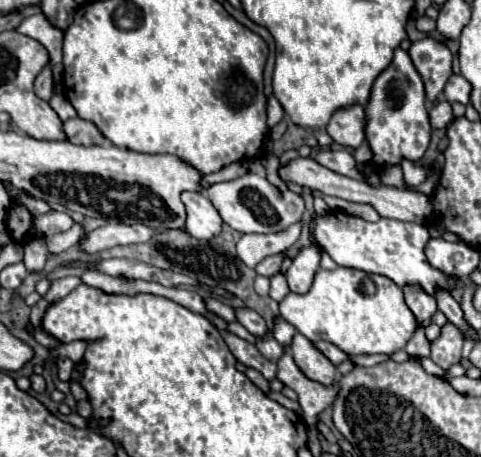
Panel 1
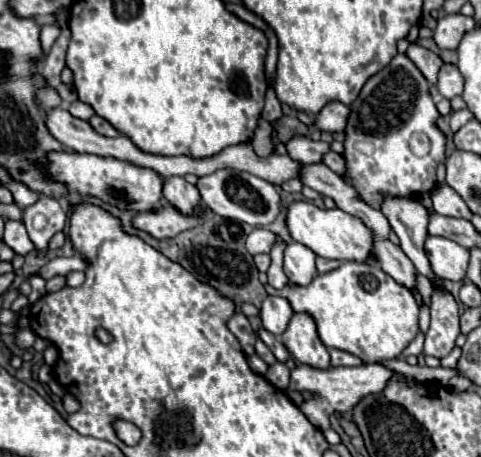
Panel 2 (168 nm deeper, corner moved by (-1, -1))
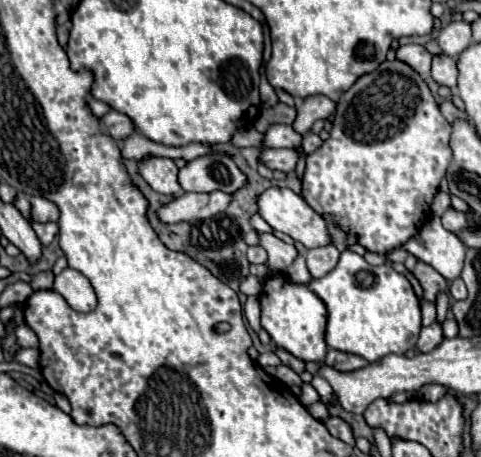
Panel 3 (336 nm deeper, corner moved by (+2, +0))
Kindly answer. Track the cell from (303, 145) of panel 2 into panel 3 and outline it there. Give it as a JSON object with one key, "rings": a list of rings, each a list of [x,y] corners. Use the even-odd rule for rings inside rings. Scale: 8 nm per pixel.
{"rings":[[[275,123],[267,129],[267,133],[263,133],[263,147],[297,147],[301,145],[301,135],[295,133],[295,129],[291,129],[291,125],[281,125]]]}

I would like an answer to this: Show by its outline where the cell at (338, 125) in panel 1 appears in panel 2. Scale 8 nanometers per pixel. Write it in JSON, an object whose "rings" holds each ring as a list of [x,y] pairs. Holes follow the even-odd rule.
{"rings":[[[330,102],[326,104],[316,120],[316,128],[318,130],[326,130],[326,132],[344,132],[346,130],[346,122],[350,116],[350,108],[342,102]]]}

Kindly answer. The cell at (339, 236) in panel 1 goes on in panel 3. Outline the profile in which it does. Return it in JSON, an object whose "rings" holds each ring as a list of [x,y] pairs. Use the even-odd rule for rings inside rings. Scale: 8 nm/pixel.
{"rings":[[[269,187],[265,189],[259,197],[257,197],[257,207],[259,207],[259,215],[275,229],[275,231],[283,231],[287,233],[293,241],[301,241],[307,249],[315,247],[315,245],[329,245],[331,237],[327,231],[327,223],[323,221],[321,215],[317,215],[305,201],[301,195],[293,193],[287,187]]]}

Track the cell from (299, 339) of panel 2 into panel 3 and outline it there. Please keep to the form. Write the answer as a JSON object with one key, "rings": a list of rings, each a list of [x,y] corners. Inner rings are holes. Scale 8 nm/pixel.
{"rings":[[[283,273],[269,275],[263,279],[259,297],[261,327],[271,335],[273,343],[301,361],[323,361],[327,355],[325,325],[327,307],[305,283],[293,283]]]}

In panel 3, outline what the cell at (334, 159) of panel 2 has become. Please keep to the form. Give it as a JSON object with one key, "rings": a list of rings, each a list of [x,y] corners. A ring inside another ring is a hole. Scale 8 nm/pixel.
{"rings":[[[309,131],[309,133],[305,133],[305,135],[303,135],[303,141],[301,141],[301,145],[303,145],[305,153],[313,153],[313,151],[315,151],[315,149],[321,145],[321,137],[319,137],[317,133]]]}

